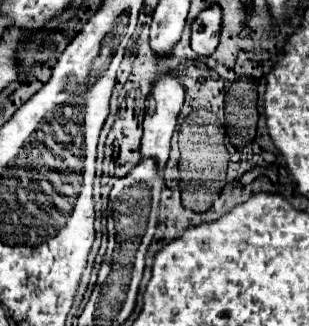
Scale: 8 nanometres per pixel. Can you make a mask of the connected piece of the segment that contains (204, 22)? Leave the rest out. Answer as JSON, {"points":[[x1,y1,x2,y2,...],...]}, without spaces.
{"points":[[218,4,202,10,202,14,192,22,192,50,200,56,210,56,220,38,222,10]]}

